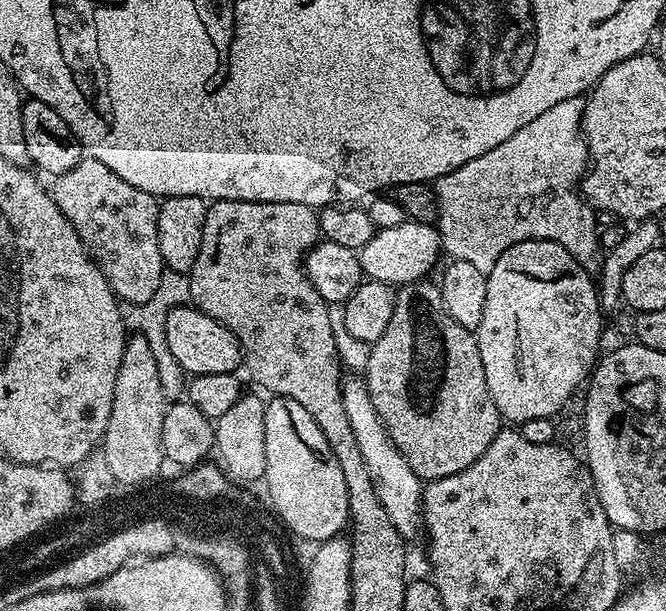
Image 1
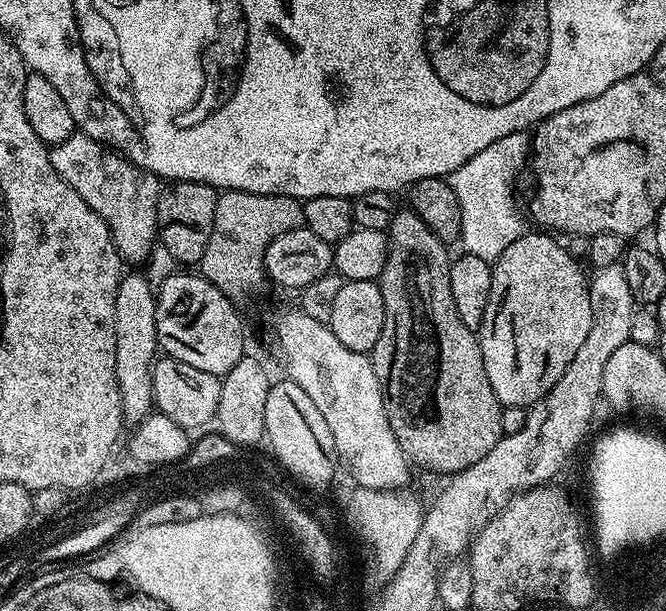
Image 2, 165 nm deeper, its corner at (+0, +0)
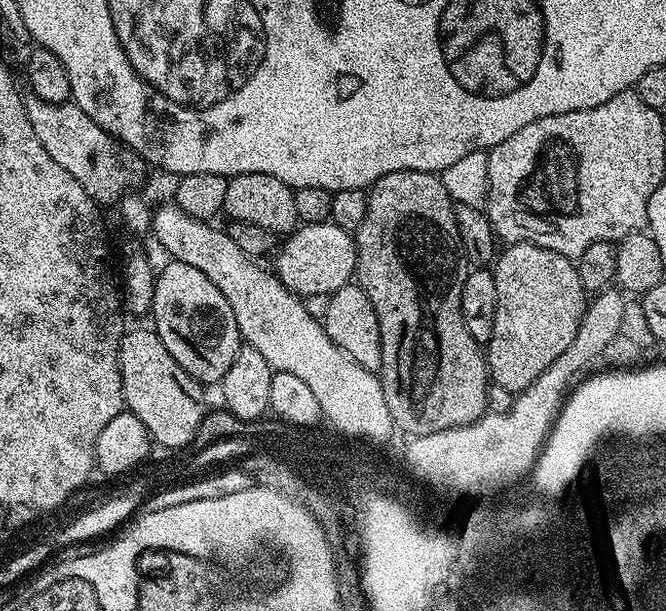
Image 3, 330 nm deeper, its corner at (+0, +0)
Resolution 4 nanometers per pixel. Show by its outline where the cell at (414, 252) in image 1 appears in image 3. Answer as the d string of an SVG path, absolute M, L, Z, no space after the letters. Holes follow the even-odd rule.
M325 222L322 224L300 224L291 234L283 237L284 245L275 253L276 266L274 273L291 292L301 298L321 296L327 298L337 292L342 286L353 283L356 274L356 242L353 233L342 230L337 224Z

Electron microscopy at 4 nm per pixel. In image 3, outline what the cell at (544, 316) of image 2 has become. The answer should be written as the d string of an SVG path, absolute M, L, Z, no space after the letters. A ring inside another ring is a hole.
M530 243L508 244L505 249L494 261L498 311L494 334L486 346L486 363L491 383L519 394L574 342L584 317L586 293L569 257Z

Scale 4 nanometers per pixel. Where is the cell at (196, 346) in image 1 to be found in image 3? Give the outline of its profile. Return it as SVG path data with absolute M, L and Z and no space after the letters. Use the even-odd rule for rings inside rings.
M174 259L167 263L164 269L156 272L150 313L154 331L158 338L162 338L162 346L174 354L174 362L178 362L186 374L199 380L201 385L219 385L242 343L238 322L234 322L234 310L230 310L230 302L226 302L222 290L218 290L202 270Z

